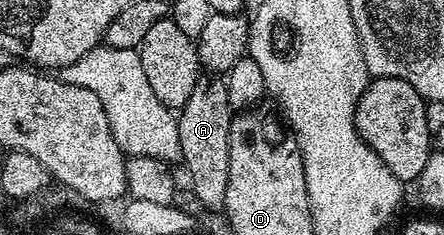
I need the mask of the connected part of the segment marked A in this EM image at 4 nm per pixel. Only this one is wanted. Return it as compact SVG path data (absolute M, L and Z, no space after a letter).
M221 77L198 78L195 89L191 89L191 97L187 97L187 105L179 108L177 115L181 163L189 174L188 186L202 207L209 211L221 211L225 206L231 173L229 130L233 117L234 112L229 106L229 88Z

